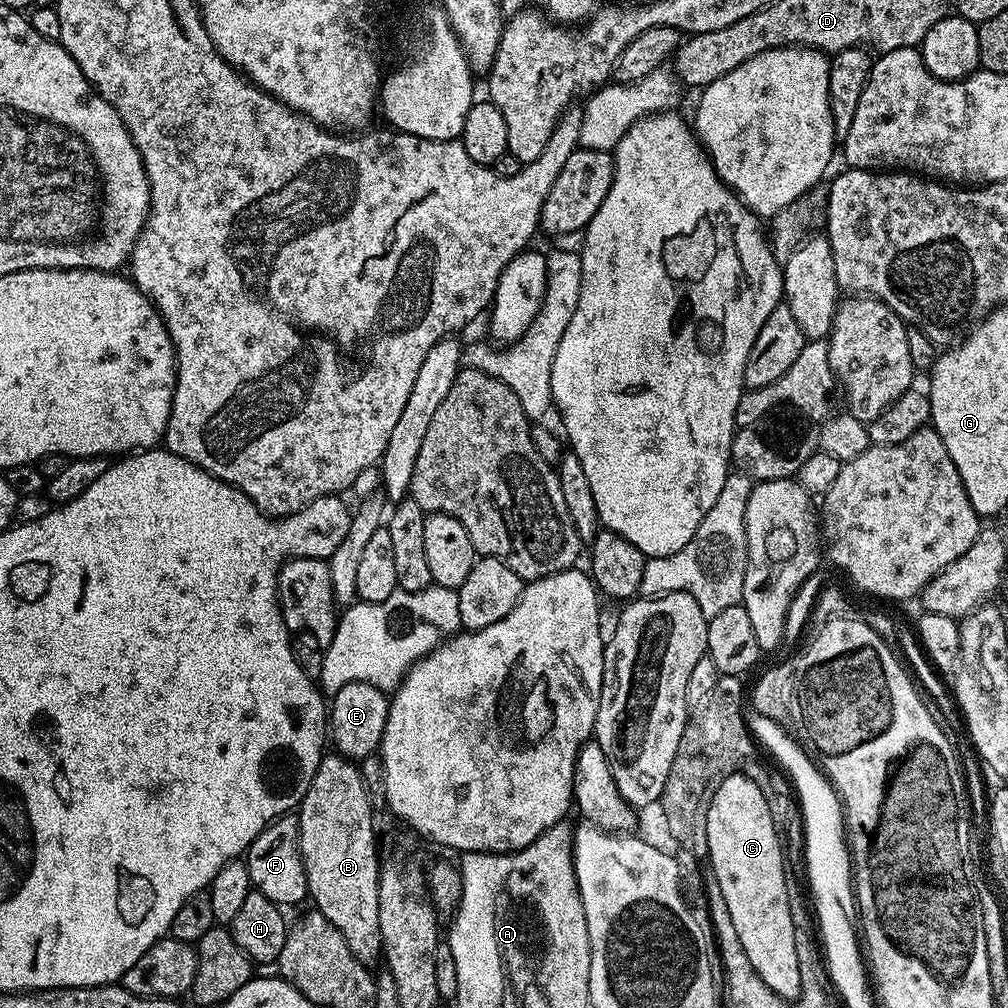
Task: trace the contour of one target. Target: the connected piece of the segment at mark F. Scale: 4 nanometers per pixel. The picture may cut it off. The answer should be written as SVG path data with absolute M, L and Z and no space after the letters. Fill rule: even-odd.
M299 815L282 816L263 828L256 841L248 847L246 863L253 889L266 898L281 906L296 904L300 899L305 899L308 896L308 879L304 859L300 857Z

